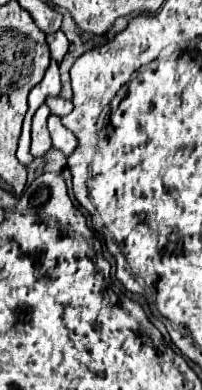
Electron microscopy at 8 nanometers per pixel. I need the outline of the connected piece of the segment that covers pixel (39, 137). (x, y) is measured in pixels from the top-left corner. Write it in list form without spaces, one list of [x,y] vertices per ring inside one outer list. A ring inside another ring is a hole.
[[[44,104],[42,108],[38,108],[38,112],[34,114],[34,120],[32,120],[32,156],[44,156],[50,146],[52,146],[52,140],[50,140],[50,134],[48,134],[48,128],[46,128],[46,120],[50,116],[50,108]]]

